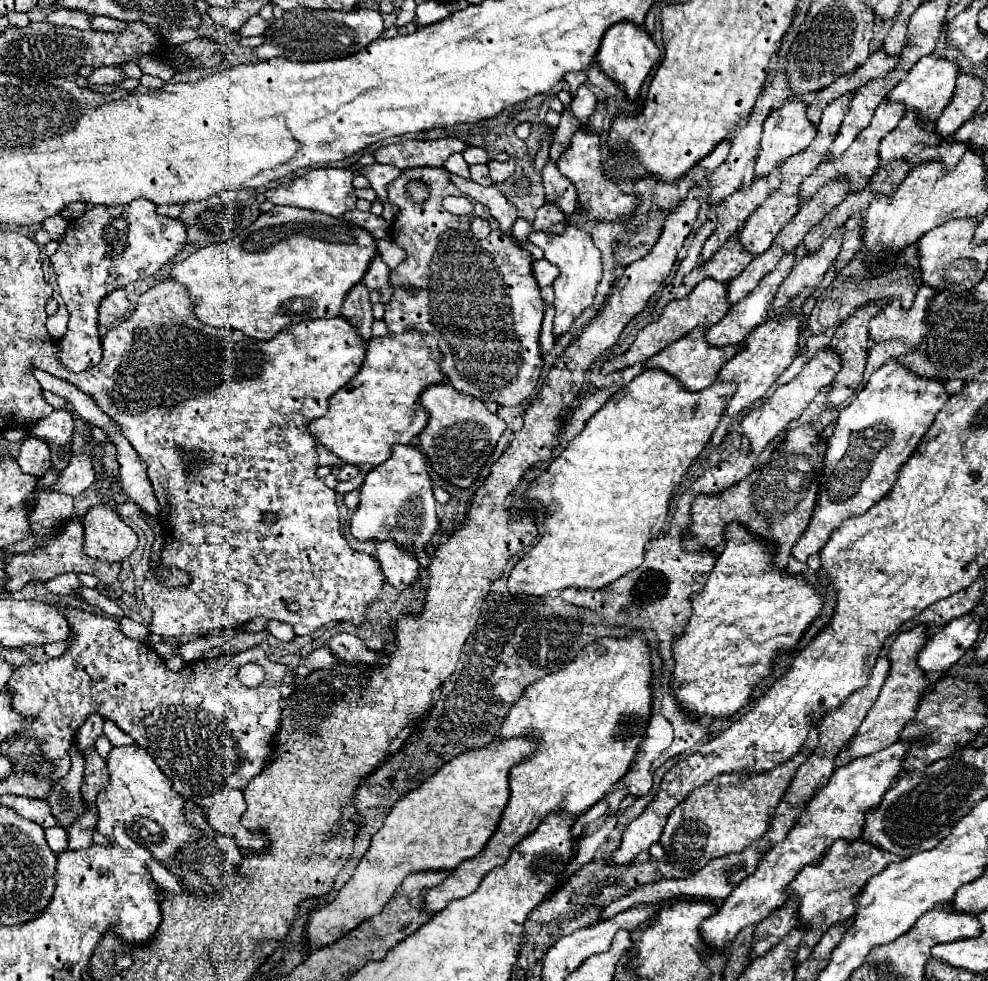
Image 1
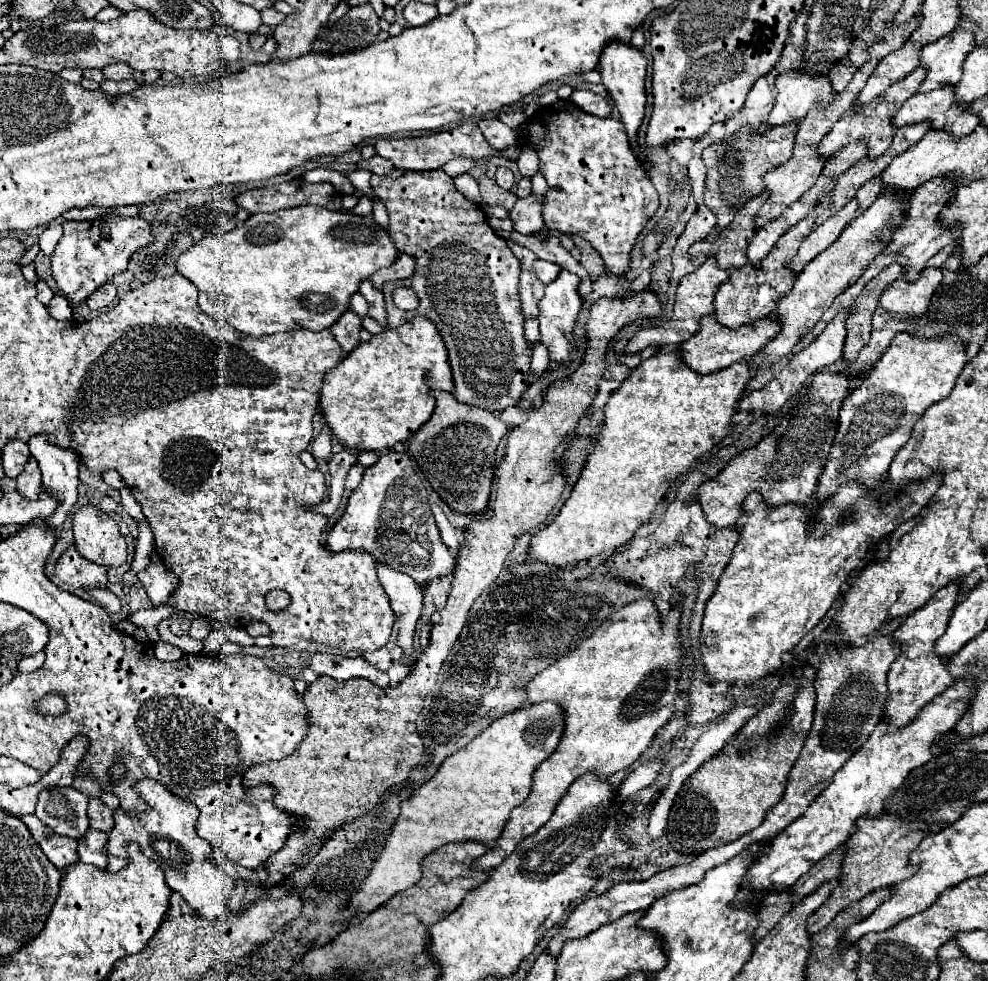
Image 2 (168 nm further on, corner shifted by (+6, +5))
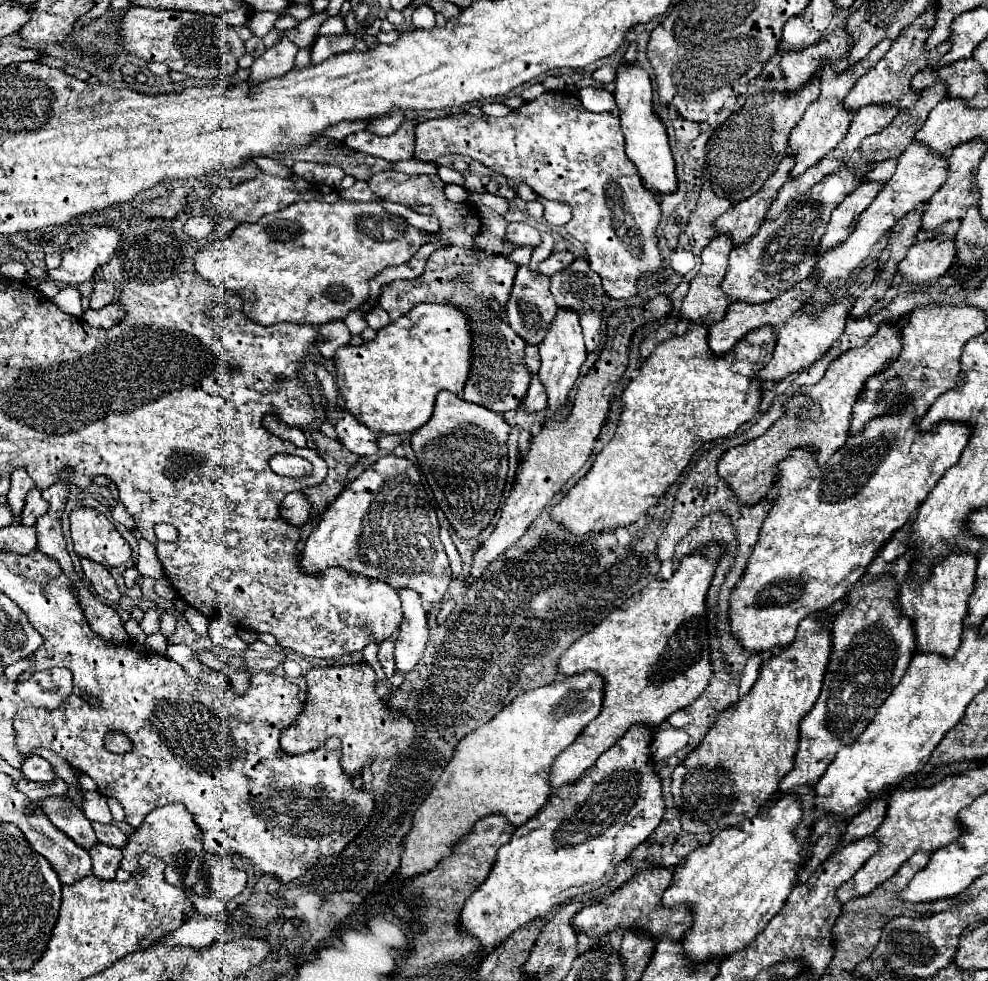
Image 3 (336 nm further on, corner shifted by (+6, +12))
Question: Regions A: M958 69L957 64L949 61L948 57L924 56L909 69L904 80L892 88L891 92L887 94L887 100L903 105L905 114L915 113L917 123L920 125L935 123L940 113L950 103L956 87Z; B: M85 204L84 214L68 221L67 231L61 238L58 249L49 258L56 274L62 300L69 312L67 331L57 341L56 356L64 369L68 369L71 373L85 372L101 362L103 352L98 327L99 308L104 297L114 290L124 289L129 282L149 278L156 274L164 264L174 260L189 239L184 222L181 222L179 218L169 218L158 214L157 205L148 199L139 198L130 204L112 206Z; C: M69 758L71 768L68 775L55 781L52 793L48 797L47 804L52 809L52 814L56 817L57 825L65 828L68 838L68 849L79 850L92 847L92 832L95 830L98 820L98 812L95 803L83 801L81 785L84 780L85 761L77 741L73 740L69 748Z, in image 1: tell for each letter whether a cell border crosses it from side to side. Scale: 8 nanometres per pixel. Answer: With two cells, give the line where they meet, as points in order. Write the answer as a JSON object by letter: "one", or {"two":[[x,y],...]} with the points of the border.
{"A":"one","B":"one","C":{"two":[[84,801],[82,810],[66,828]]}}

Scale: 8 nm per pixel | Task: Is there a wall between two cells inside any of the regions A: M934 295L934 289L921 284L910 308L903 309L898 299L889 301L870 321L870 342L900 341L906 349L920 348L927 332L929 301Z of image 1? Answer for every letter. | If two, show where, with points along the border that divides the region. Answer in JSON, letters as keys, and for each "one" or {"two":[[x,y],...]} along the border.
{"A":"one"}

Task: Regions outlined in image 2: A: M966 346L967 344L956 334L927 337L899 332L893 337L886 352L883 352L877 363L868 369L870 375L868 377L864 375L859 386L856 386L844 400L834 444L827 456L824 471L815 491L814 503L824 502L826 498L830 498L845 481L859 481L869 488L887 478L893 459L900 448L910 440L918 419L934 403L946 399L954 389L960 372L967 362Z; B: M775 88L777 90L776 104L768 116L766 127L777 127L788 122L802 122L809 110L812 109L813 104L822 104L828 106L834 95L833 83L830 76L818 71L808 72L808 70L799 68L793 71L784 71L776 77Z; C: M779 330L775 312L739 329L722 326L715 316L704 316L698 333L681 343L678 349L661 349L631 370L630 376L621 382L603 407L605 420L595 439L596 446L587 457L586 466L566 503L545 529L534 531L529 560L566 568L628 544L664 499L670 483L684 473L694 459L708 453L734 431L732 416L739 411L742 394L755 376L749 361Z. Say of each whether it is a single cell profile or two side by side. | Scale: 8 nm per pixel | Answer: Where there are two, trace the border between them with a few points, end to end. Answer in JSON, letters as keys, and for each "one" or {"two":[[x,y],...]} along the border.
{"A":"one","B":"one","C":{"two":[[678,348],[683,361],[701,374],[720,370],[737,360],[745,359],[748,362]]}}

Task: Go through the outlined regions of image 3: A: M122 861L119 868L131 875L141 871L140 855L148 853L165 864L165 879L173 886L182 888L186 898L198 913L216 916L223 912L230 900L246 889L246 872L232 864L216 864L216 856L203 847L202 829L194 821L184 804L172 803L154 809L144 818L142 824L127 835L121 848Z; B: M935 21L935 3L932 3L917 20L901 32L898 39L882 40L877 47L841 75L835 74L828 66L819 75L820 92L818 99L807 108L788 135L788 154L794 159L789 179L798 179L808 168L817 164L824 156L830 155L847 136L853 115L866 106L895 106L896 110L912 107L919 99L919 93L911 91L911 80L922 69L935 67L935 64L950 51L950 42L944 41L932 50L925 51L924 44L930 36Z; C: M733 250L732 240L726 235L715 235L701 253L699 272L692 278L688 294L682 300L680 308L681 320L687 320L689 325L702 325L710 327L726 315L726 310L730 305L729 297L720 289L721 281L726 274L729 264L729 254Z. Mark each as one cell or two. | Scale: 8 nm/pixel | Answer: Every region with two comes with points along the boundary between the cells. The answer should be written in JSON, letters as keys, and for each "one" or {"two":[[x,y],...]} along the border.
{"A":"one","B":{"two":[[893,41],[884,55],[846,93],[842,101],[842,107],[852,115]]},"C":"one"}

